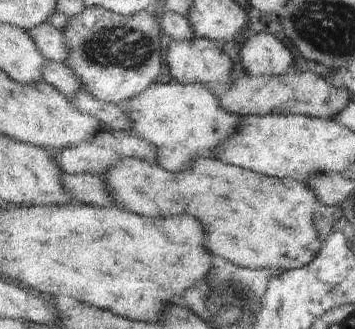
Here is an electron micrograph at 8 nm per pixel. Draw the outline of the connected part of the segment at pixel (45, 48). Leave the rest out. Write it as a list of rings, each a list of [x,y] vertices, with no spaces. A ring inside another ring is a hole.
[[[49,22],[28,29],[35,40],[39,51],[48,61],[63,62],[68,59],[69,52],[62,30],[55,29]]]

